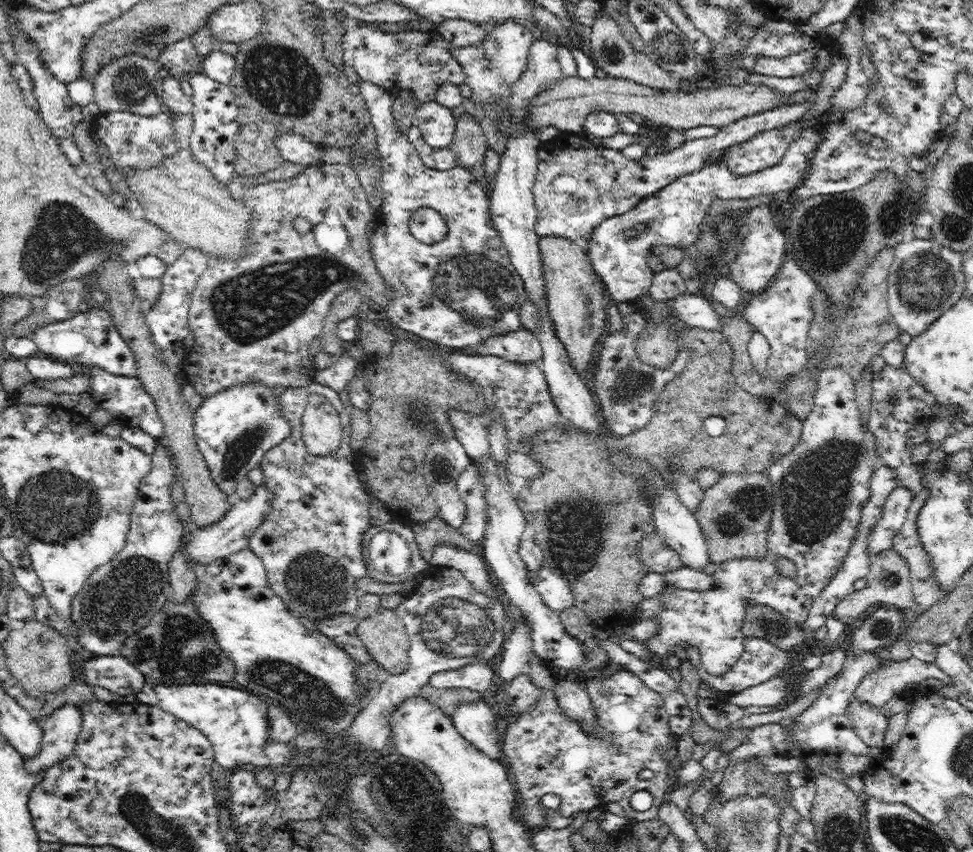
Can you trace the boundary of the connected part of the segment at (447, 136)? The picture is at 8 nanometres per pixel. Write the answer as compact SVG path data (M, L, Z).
M436 101L419 104L416 124L424 140L433 147L446 148L452 142L456 130L456 120L452 110Z

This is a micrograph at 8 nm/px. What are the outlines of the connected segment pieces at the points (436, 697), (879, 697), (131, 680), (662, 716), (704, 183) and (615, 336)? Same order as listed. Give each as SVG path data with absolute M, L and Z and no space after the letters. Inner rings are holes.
M429 683L424 684L417 695L434 703L450 717L453 715L454 707L482 699L482 694L475 690L468 690L468 688L438 690L438 688L432 688Z
M913 656L898 662L887 659L860 681L853 696L860 702L880 708L892 695L904 693L908 684L920 684L926 678L937 678L944 684L952 683L935 662L922 662Z
M90 655L83 667L86 680L96 686L103 686L123 697L138 694L148 680L136 665L132 665L124 655Z
M616 667L612 668L608 675L603 678L602 687L599 689L599 692L590 692L592 694L592 707L594 707L594 712L596 713L596 728L594 728L594 733L596 736L591 736L591 734L586 734L584 730L580 728L580 725L577 722L571 720L563 713L563 710L559 707L559 704L556 701L556 697L554 695L553 689L546 690L544 689L542 692L542 696L540 696L540 700L536 702L536 706L530 710L530 712L524 712L522 716L518 716L514 720L514 722L506 722L502 724L502 754L503 758L506 760L506 764L508 765L508 770L510 771L510 775L512 780L514 781L514 785L516 786L516 790L519 793L520 802L517 806L519 819L522 820L522 823L526 825L526 828L530 828L531 832L535 832L537 829L548 826L548 820L552 811L544 808L542 805L541 798L546 794L555 794L558 795L562 801L560 807L557 809L558 814L562 816L566 816L567 818L574 818L578 812L589 812L594 808L602 808L608 803L619 803L626 812L626 816L630 821L643 821L643 820L652 820L659 817L658 810L660 810L660 806L664 804L666 798L668 798L668 793L673 788L672 786L672 772L668 771L670 768L670 760L666 762L664 759L661 759L661 752L665 746L668 746L668 743L671 744L676 742L676 736L671 731L669 725L669 718L667 710L664 706L664 697L662 694L651 691L646 687L646 684L634 673L629 671L626 668ZM644 768L652 771L654 777L651 780L640 780L638 779L638 771L644 770ZM640 790L646 790L652 794L654 797L654 804L652 804L652 808L650 810L646 810L646 812L636 812L636 810L632 809L630 806L630 796L639 792Z
M802 129L799 132L799 137L796 137L790 143L781 161L776 166L768 167L754 174L748 174L748 176L732 174L726 163L712 156L712 159L702 166L702 170L683 175L678 180L668 184L668 186L657 190L650 197L640 200L624 214L605 218L589 234L587 238L588 248L586 248L585 253L592 263L595 273L604 283L607 297L617 302L633 302L642 294L649 293L650 286L652 286L651 282L655 275L655 272L648 265L648 258L653 255L652 248L654 246L675 246L684 251L688 246L692 246L699 238L699 224L709 211L709 206L714 198L730 200L733 198L756 198L760 194L772 194L781 190L788 191L794 186L798 186L808 170L809 157L812 156L815 146L822 139L823 135L819 130Z
M638 308L636 312L622 320L620 331L606 331L609 335L604 340L602 352L598 360L594 361L591 388L596 402L601 409L601 416L608 432L617 437L629 436L642 427L648 425L653 413L653 404L663 386L683 372L692 357L692 352L681 346L674 363L670 368L652 368L638 359L635 342L644 328L645 316Z

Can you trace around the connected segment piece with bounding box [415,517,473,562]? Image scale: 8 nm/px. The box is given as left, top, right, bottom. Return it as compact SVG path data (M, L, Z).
M434 517L424 525L415 527L416 541L422 558L429 562L438 543L450 543L466 550L472 550L472 542L459 529L448 525L440 517Z

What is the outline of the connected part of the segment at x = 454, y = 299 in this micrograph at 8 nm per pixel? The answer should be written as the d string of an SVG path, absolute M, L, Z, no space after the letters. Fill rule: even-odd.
M362 80L359 89L376 131L378 156L383 168L381 210L377 214L375 229L369 235L369 245L378 271L387 286L395 291L395 298L385 308L388 319L398 328L427 339L428 342L452 348L466 343L478 345L490 338L518 331L522 328L519 317L527 293L524 281L512 265L509 252L494 226L489 211L489 197L468 170L457 162L454 168L443 171L423 165L419 152L407 141L405 133L395 127L391 111L395 99L387 89ZM420 207L437 210L445 220L447 233L440 242L424 244L411 234L409 221L413 212Z

